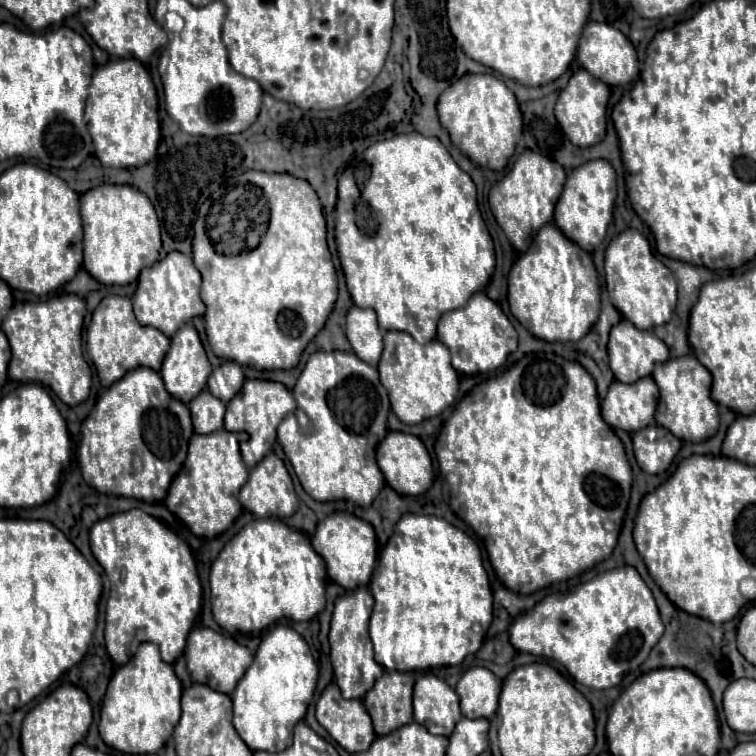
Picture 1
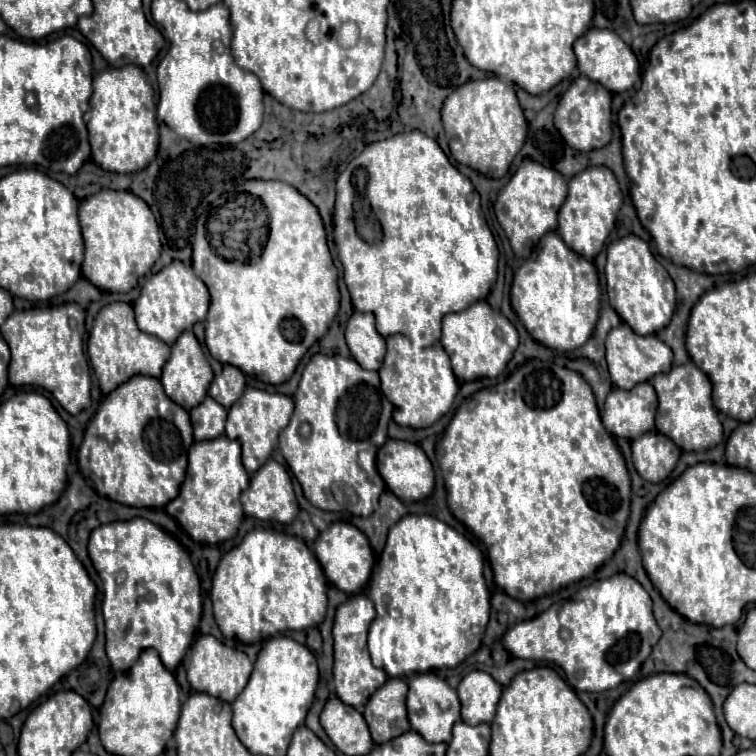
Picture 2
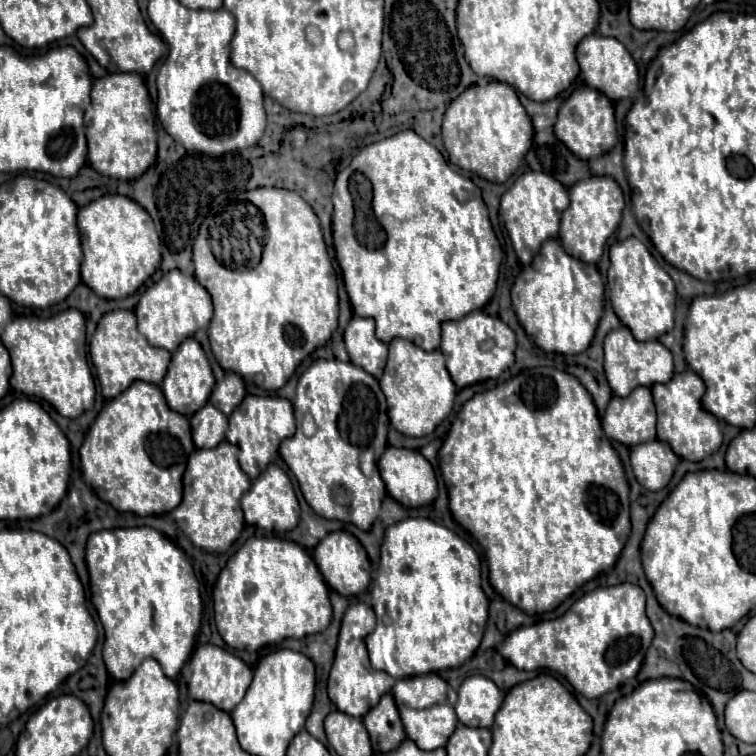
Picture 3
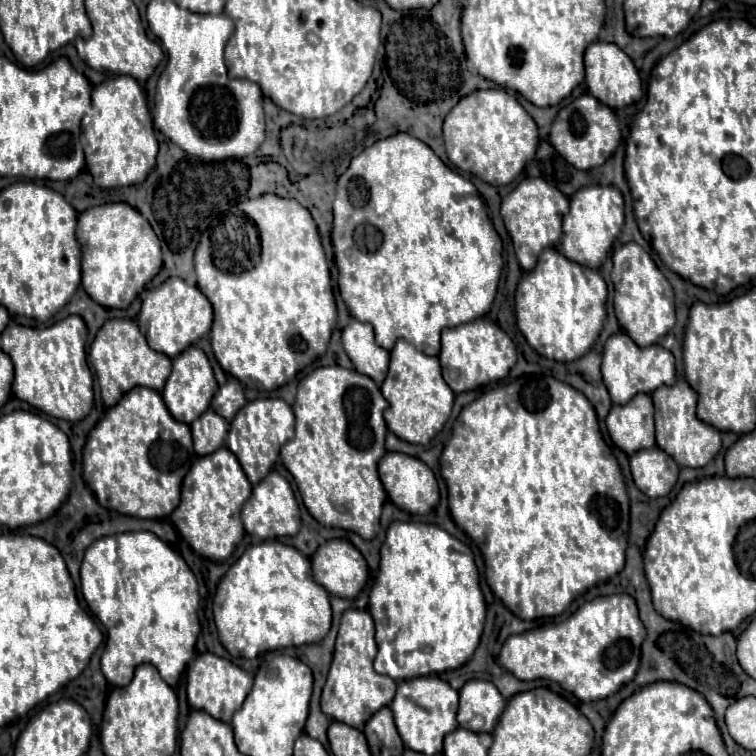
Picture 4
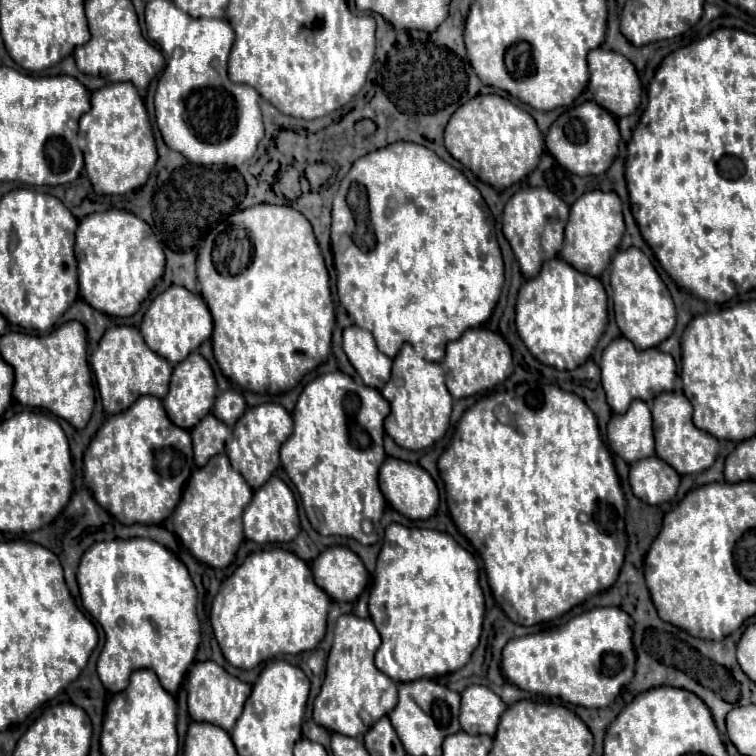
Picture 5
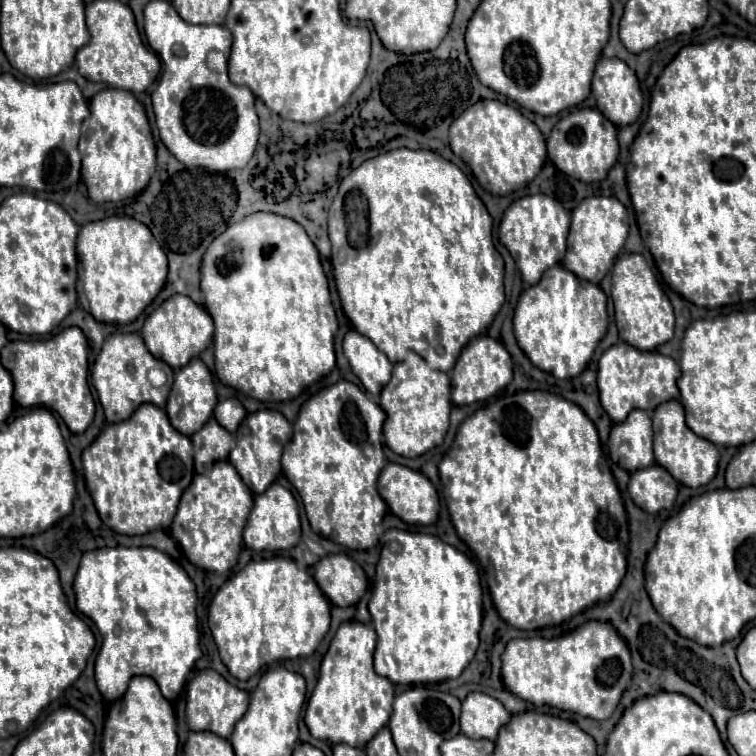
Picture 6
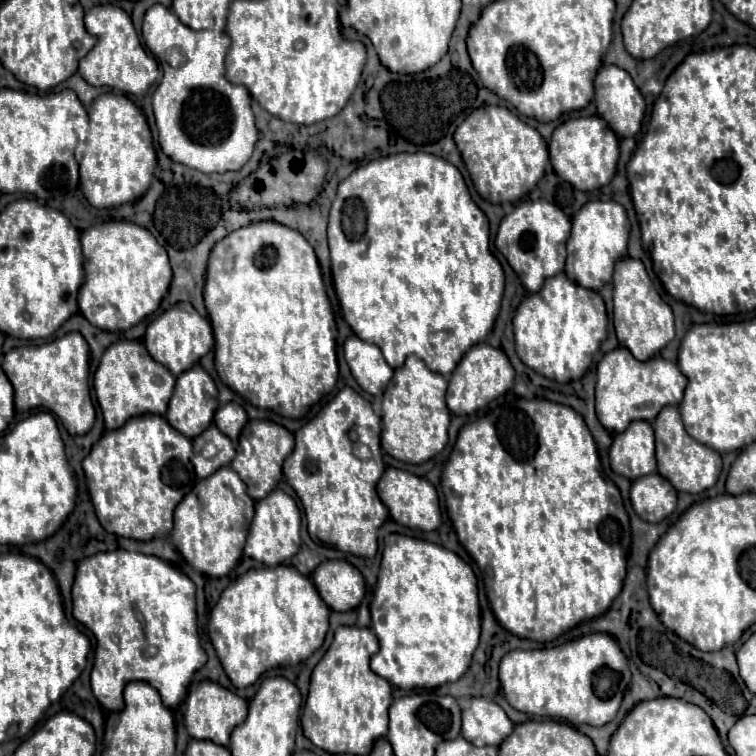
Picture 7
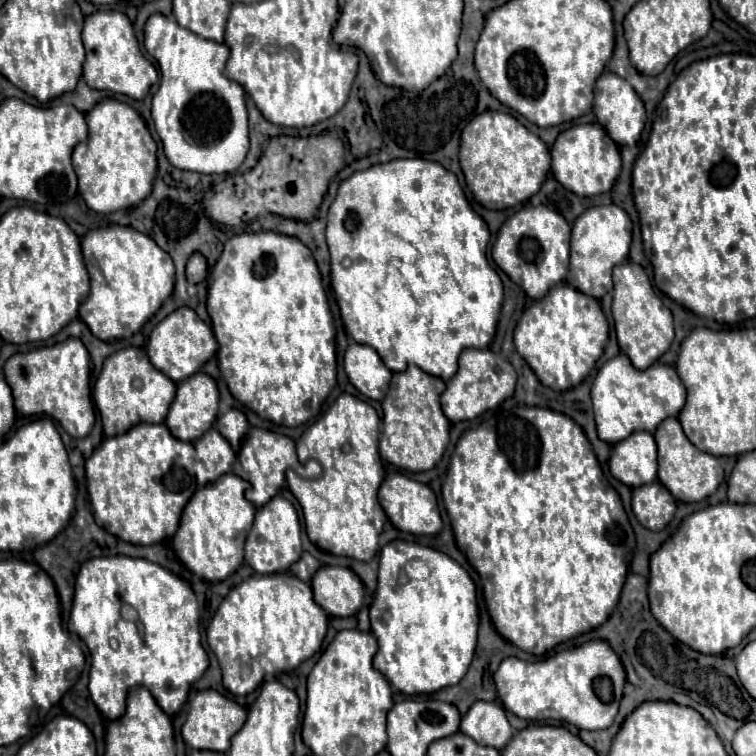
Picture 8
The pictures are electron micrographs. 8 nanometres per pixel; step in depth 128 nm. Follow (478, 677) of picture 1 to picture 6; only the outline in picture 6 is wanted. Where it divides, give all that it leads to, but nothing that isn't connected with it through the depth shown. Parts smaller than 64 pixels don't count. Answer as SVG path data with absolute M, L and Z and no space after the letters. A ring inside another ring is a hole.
M470 692L462 702L460 726L472 740L496 740L498 730L506 726L510 712L492 696L484 692Z

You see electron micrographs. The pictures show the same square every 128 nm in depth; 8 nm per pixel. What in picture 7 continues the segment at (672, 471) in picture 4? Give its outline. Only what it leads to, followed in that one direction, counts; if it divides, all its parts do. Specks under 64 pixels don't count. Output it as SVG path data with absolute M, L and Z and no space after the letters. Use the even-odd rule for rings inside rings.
M650 474L632 482L630 500L642 520L662 522L676 508L676 490L660 474Z

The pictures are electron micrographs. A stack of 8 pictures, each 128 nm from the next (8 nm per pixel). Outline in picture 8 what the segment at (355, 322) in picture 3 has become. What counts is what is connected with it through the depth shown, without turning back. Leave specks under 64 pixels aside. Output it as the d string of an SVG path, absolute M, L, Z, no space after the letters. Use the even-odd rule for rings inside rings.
M352 342L344 356L344 370L358 392L382 402L388 392L392 372L382 364L374 348Z

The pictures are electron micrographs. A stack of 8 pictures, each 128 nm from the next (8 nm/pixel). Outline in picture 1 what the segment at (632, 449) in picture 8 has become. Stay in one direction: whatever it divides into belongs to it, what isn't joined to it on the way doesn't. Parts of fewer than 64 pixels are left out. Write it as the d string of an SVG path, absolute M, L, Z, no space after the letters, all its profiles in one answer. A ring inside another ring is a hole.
M650 376L636 384L620 384L614 380L602 400L602 416L612 428L638 432L654 424L656 404L658 388Z

